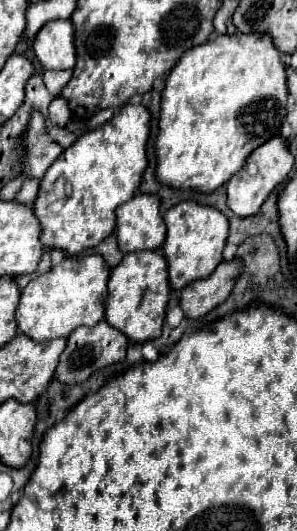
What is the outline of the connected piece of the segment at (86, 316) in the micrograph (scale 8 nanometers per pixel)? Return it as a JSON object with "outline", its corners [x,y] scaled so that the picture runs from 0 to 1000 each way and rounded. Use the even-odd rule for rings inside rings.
{"outline":[[[263,482],[222,486],[209,497],[182,501],[155,516],[121,520],[67,557],[54,580],[54,610],[74,629],[114,644],[148,644],[175,637],[222,637],[263,614],[316,614],[350,599],[350,561],[364,557],[364,516],[343,482]]]}

